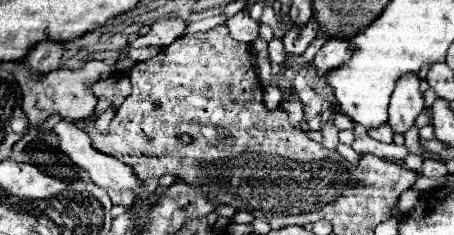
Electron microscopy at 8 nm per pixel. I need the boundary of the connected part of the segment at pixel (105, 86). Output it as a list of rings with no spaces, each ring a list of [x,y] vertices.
[[[110,75],[98,83],[94,83],[94,95],[98,97],[96,115],[100,115],[108,107],[118,107],[130,95],[130,79],[128,75]]]

